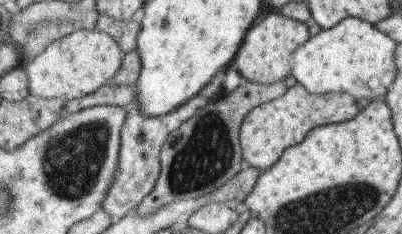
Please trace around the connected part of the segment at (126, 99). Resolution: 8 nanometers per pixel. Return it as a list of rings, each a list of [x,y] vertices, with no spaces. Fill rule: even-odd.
[[[104,86],[104,88],[98,88],[98,92],[94,92],[94,94],[90,94],[90,96],[84,96],[84,98],[80,98],[80,100],[74,100],[74,102],[68,102],[66,106],[64,106],[64,110],[68,110],[66,112],[66,116],[70,114],[70,112],[80,112],[80,110],[84,110],[84,108],[94,108],[94,106],[122,106],[122,108],[130,108],[132,106],[132,102],[134,102],[134,98],[136,98],[136,94],[134,94],[136,90],[134,88],[130,88],[130,86],[122,86],[122,88],[114,88],[114,86]]]

